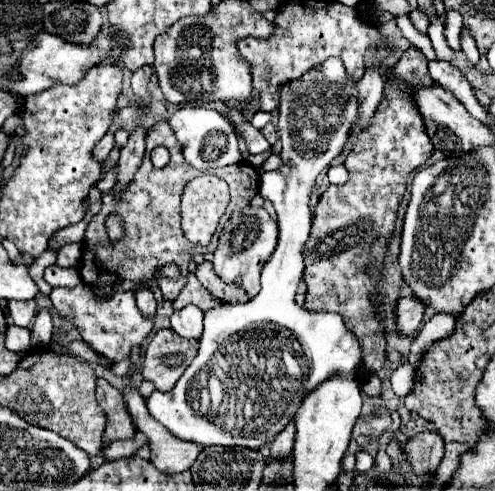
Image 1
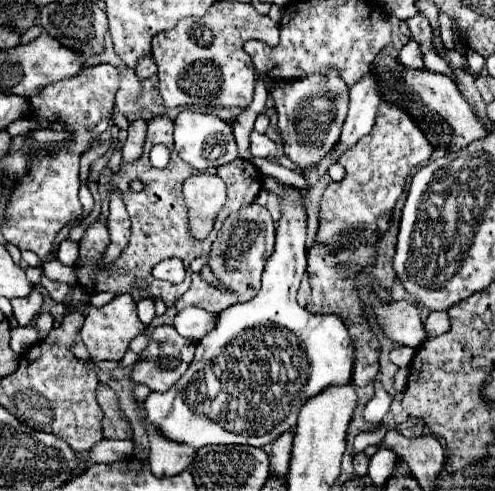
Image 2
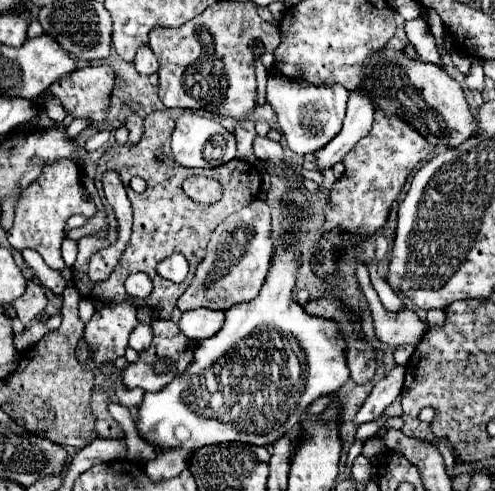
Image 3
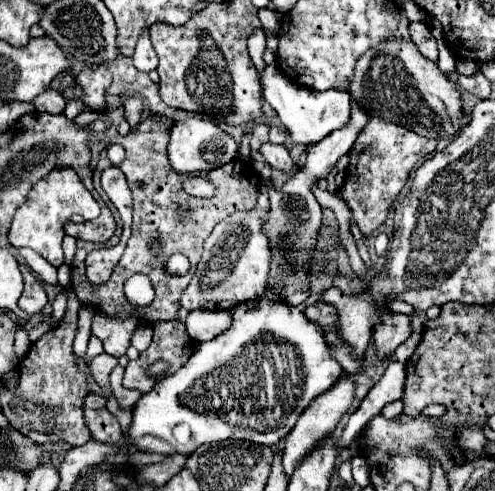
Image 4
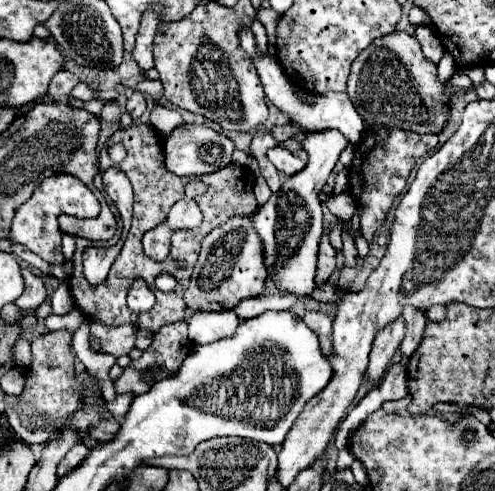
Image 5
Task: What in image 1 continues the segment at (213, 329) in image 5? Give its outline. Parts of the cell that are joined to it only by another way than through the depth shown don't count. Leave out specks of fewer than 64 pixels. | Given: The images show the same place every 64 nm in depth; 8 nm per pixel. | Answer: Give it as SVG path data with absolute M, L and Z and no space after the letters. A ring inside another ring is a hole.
M186 306L178 312L172 314L172 330L182 336L182 338L200 338L202 336L202 318L204 318L204 312L196 306Z

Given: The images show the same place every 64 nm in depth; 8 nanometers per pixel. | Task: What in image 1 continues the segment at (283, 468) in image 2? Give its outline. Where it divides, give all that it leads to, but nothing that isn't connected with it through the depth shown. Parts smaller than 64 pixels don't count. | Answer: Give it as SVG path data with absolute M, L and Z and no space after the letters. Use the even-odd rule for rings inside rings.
M292 422L270 444L272 458L288 458L292 454L292 448L294 448L294 436L296 436L296 426Z

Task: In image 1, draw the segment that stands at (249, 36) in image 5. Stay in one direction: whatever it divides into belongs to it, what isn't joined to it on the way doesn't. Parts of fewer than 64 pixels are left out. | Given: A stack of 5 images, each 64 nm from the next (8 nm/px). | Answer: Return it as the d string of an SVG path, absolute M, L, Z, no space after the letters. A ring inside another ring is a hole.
M342 62L340 68L336 68L336 84L330 84L322 74L318 80L318 74L320 72L310 72L310 76L304 76L304 82L300 80L298 94L306 90L304 98L298 98L298 94L292 94L290 98L280 98L278 134L282 142L282 152L280 152L282 166L274 172L262 174L258 188L258 194L264 200L272 202L280 226L278 246L262 270L262 290L250 302L222 304L220 308L212 308L204 312L204 334L200 338L198 356L192 360L184 376L170 392L154 390L146 400L150 414L156 420L160 420L180 440L192 440L202 446L220 444L220 446L246 446L258 450L268 440L274 440L280 428L284 428L288 422L294 420L294 414L302 404L304 396L312 392L320 382L324 382L326 378L338 372L352 372L360 368L362 362L360 342L344 326L342 318L336 316L334 312L308 312L294 302L294 292L304 272L302 246L310 236L310 224L312 224L312 212L308 206L312 188L316 184L318 174L324 168L328 168L338 154L342 154L358 112L356 82L348 80ZM200 396L210 396L210 410L204 408Z

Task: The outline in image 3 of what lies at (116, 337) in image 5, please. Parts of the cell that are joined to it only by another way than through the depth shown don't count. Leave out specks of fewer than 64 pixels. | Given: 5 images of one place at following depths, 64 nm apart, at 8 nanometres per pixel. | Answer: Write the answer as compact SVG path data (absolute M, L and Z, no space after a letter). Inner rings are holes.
M130 302L104 304L94 312L84 330L84 340L92 350L92 362L114 362L124 356L128 336L138 326L137 308Z

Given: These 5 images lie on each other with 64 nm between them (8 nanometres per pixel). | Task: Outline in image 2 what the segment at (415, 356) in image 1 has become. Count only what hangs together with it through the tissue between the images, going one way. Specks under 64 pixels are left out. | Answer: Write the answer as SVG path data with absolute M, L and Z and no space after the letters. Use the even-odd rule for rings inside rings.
M430 312L424 322L426 336L440 336L450 330L450 316L446 312Z

